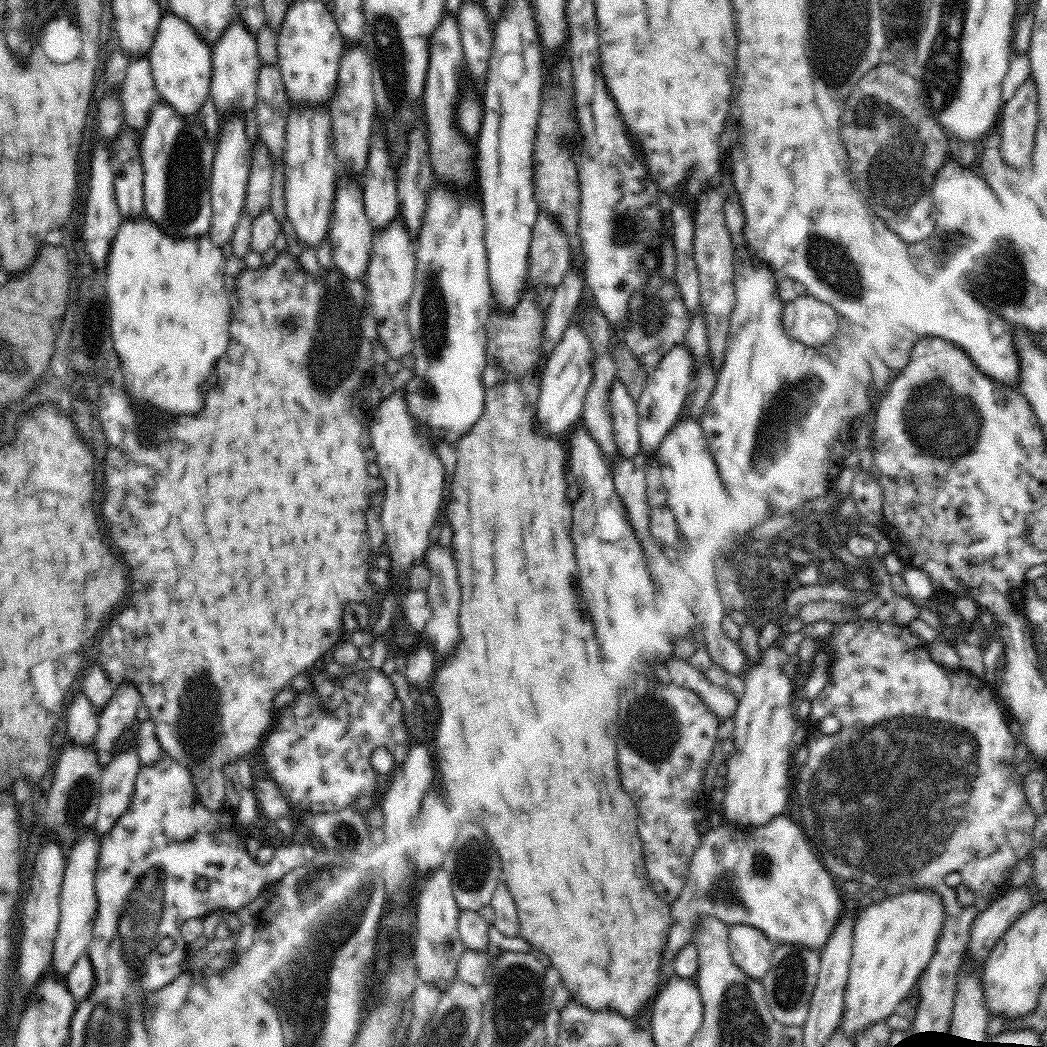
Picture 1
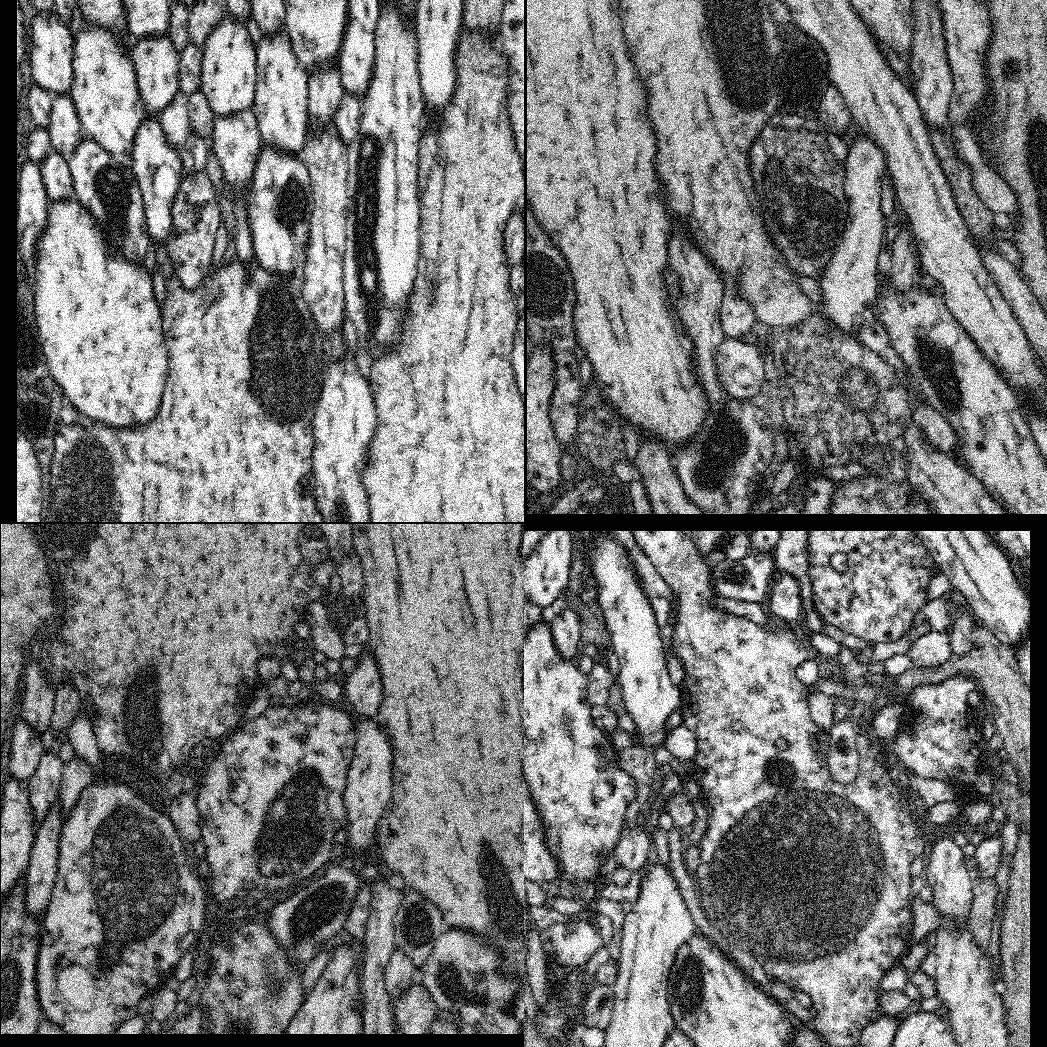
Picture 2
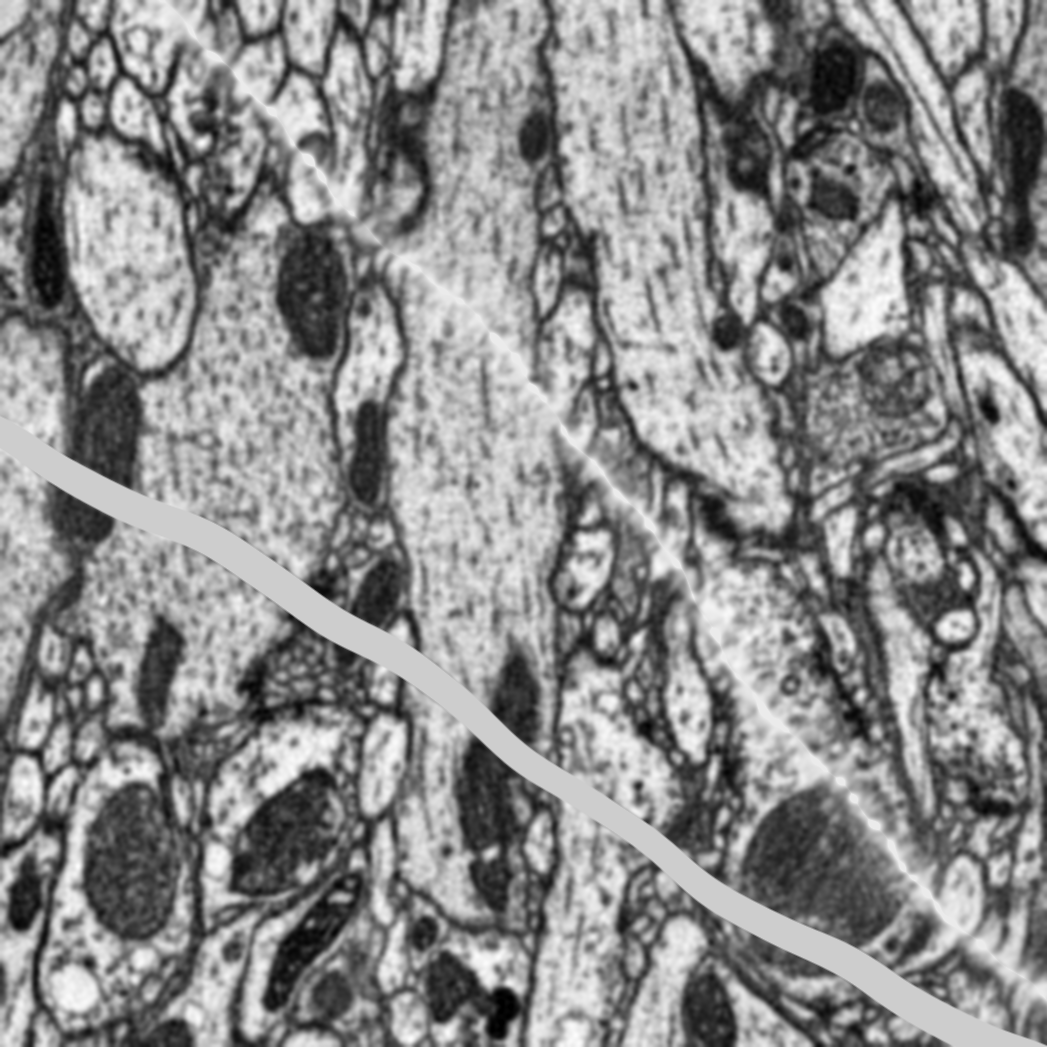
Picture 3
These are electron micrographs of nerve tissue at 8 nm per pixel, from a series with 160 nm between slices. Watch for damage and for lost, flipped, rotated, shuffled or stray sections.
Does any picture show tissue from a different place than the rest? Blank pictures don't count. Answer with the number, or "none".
none

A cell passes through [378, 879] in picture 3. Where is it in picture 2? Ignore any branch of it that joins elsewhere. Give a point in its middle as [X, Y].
[380, 1028]

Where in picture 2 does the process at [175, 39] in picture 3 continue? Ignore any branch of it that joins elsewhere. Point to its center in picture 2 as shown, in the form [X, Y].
[106, 91]

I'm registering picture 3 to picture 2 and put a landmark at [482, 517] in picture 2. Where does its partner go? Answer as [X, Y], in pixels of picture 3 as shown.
[502, 495]

